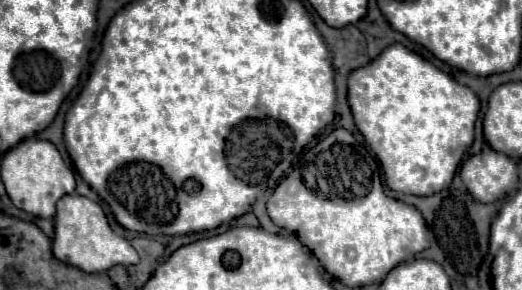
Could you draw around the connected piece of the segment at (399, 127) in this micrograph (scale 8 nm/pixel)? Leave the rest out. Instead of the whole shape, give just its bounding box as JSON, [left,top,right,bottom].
[347,43,479,195]

